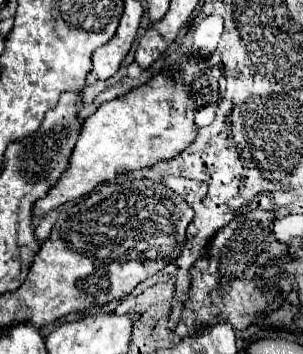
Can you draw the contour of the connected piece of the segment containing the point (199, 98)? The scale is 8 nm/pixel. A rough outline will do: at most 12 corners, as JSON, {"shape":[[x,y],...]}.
{"shape":[[218,68],[178,74],[104,102],[32,218],[150,168],[196,136],[218,102]]}

